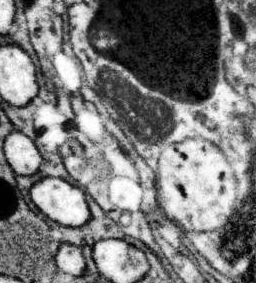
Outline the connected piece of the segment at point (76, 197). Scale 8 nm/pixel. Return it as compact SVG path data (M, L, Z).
M57 177L35 183L31 187L31 201L43 215L65 227L81 227L91 219L85 193Z

